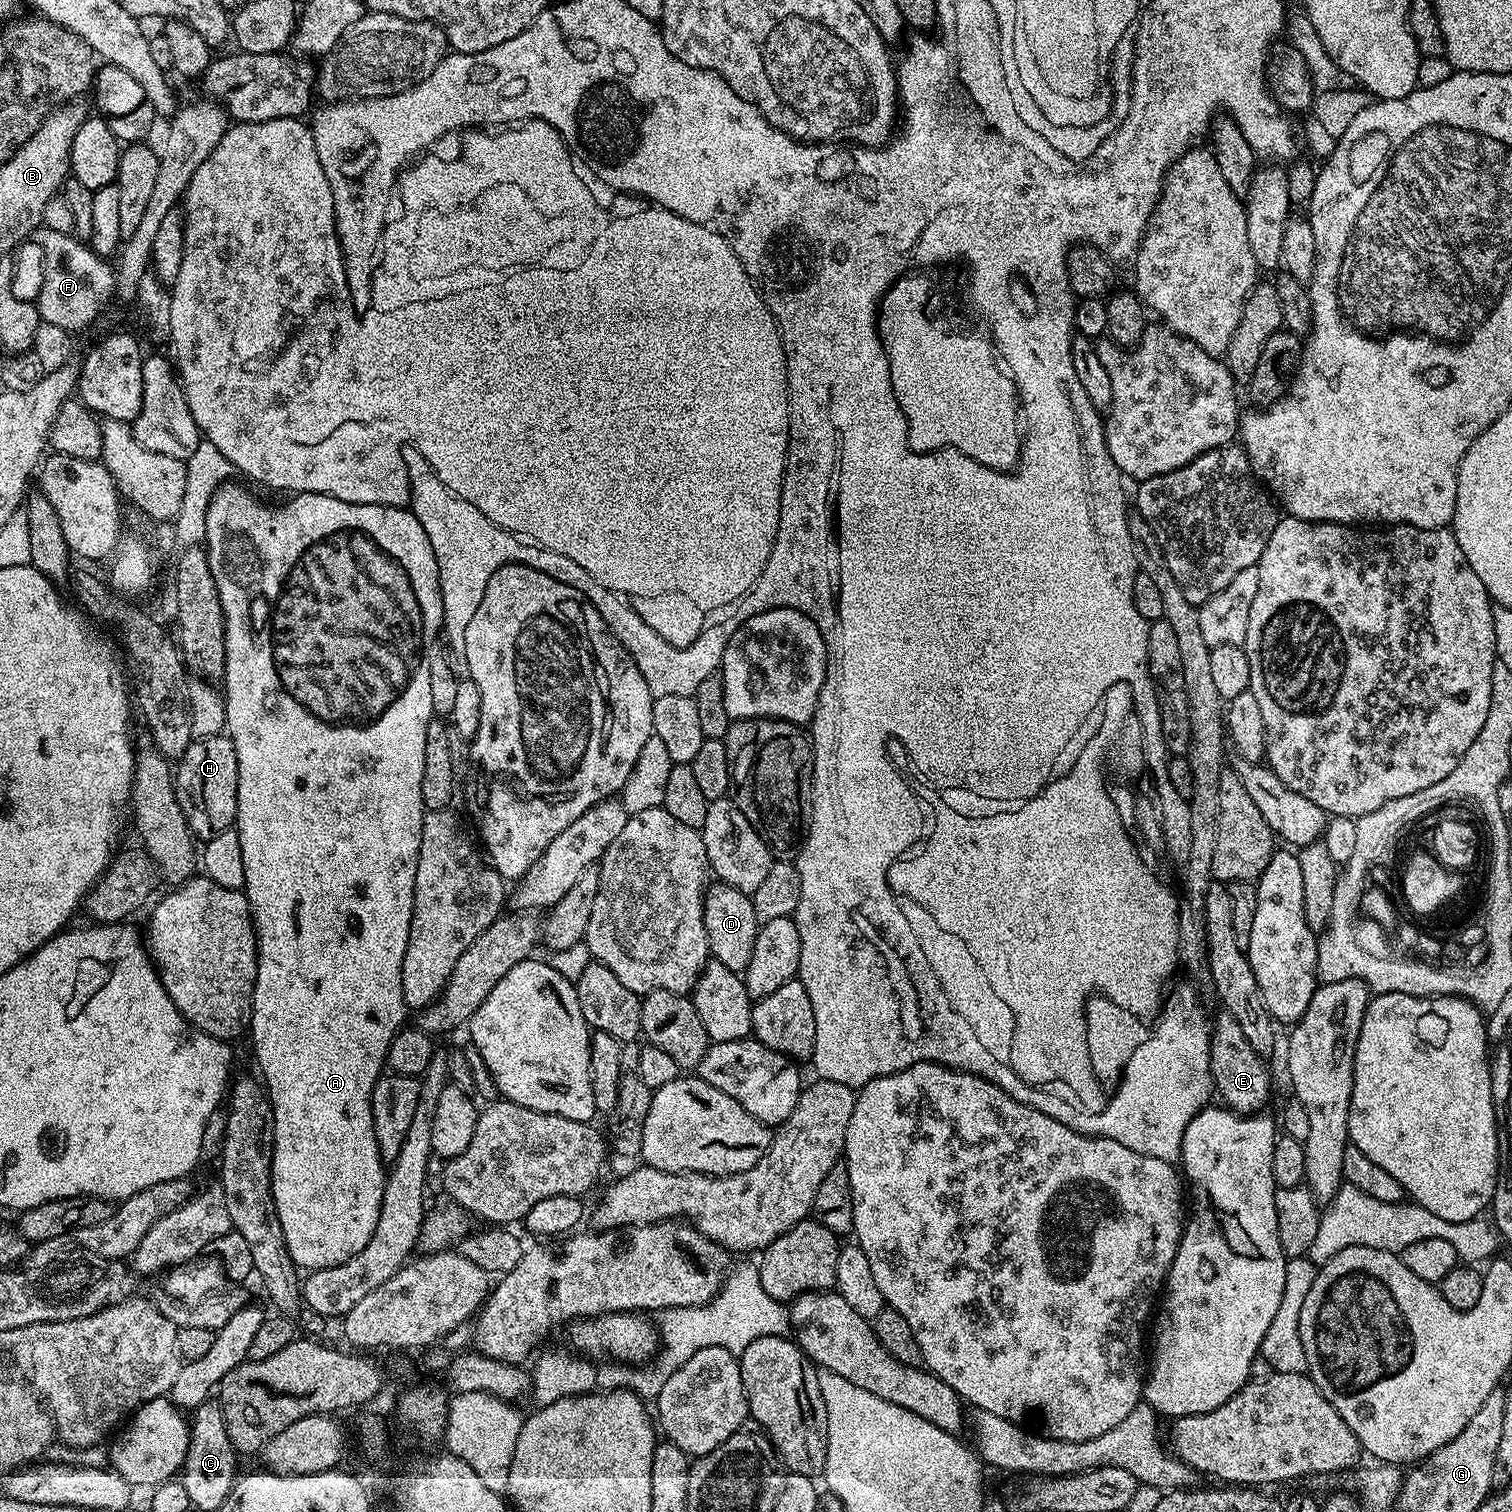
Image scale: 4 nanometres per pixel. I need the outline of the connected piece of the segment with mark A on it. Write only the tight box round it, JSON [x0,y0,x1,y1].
[202,482,444,1270]

